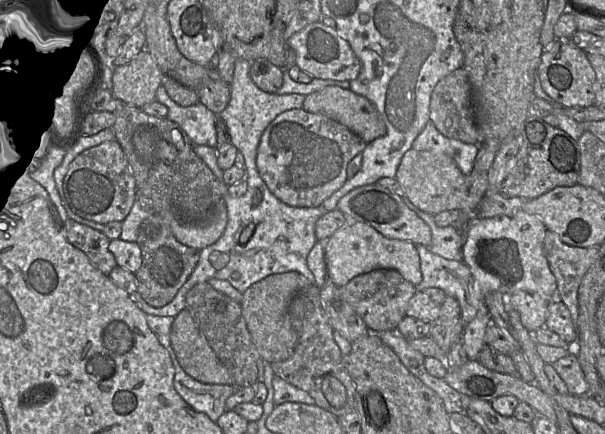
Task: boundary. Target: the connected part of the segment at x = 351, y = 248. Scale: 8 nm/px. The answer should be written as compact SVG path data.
M348 222L323 244L327 278L338 287L376 269L393 269L414 286L422 280L419 256L412 242L384 237L364 223Z

